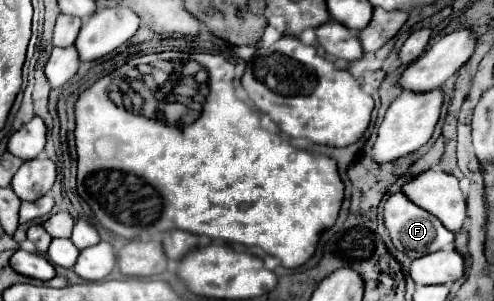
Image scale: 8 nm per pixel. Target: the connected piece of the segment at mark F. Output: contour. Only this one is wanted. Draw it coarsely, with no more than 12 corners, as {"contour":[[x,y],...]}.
{"contour":[[403,193],[385,201],[393,245],[411,259],[449,249],[455,235]]}

